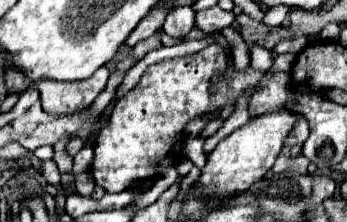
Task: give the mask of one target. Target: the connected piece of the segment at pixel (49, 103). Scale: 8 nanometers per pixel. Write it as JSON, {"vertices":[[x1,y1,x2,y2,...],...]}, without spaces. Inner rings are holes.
{"vertices":[[100,67,86,81,54,81,42,79,36,83,42,107,52,115,68,115,86,109,102,93,108,81,108,69]]}

